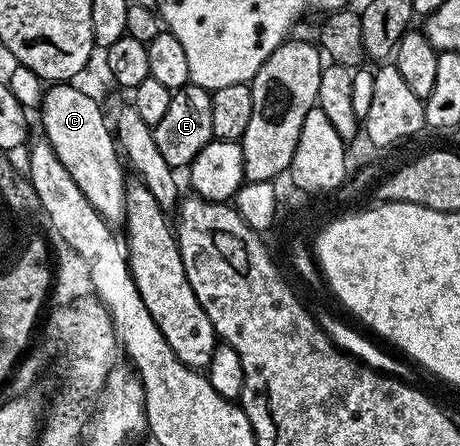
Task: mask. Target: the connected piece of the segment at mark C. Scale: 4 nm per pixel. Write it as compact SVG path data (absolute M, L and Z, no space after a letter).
M71 82L53 83L44 95L40 119L44 122L43 138L47 139L58 160L70 173L86 200L109 225L120 225L126 213L125 164L114 138L113 128L104 120L104 111L92 95Z

